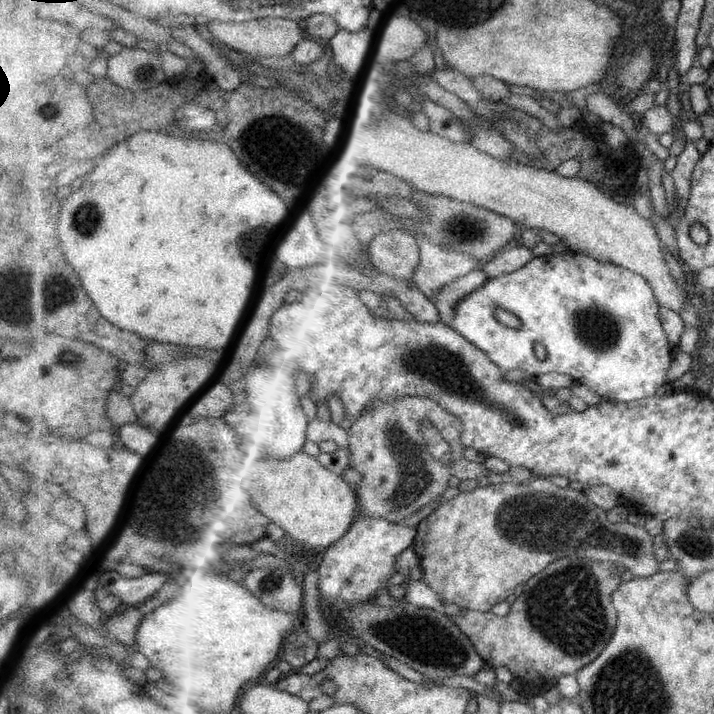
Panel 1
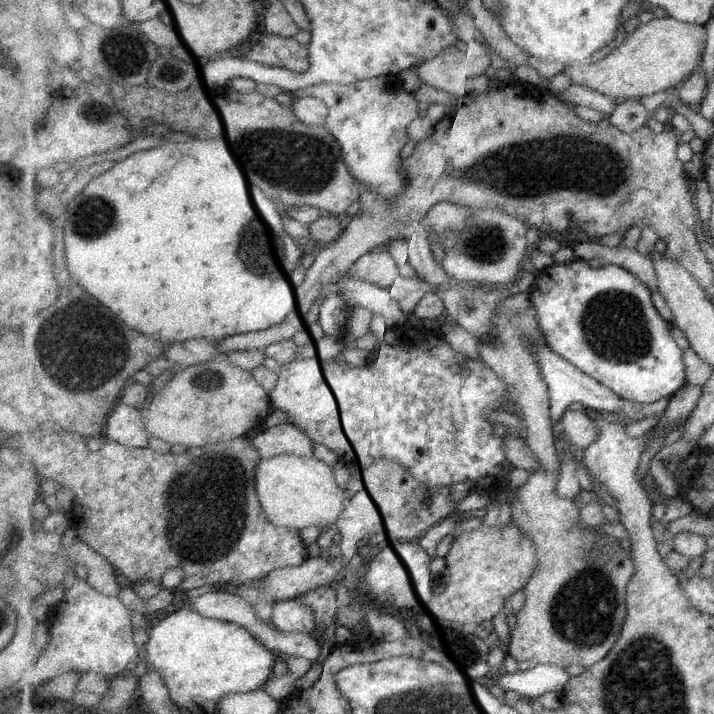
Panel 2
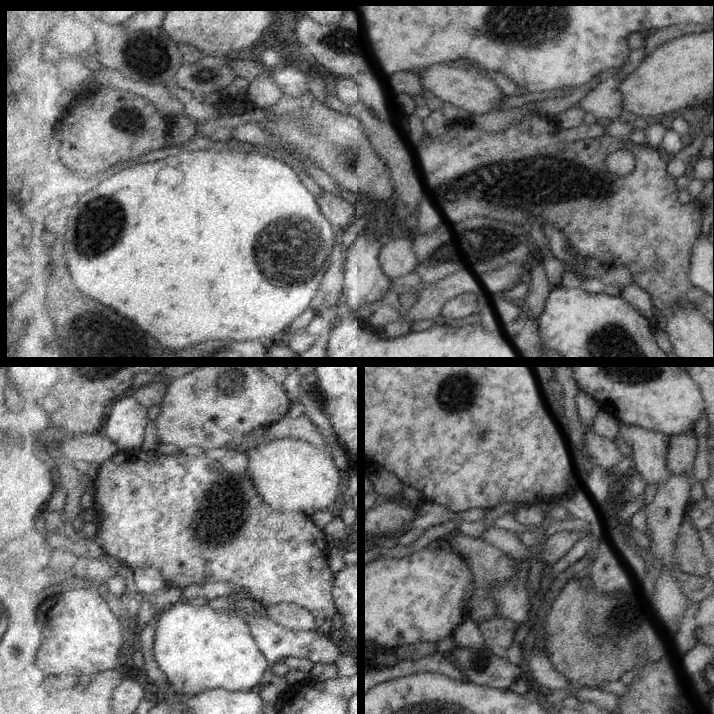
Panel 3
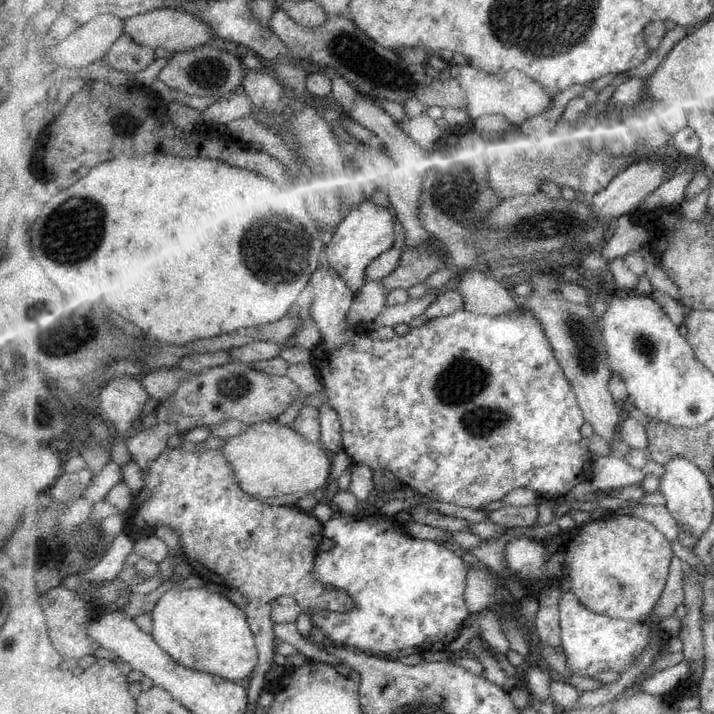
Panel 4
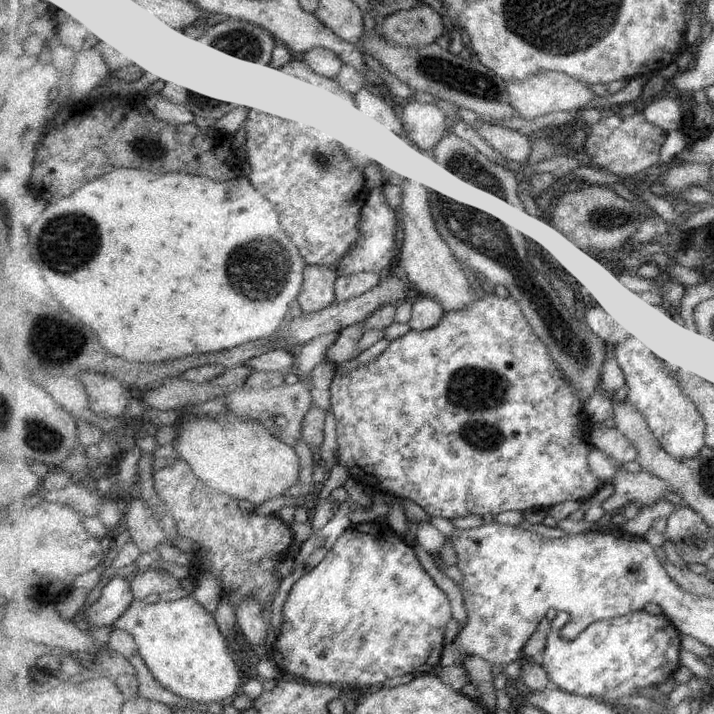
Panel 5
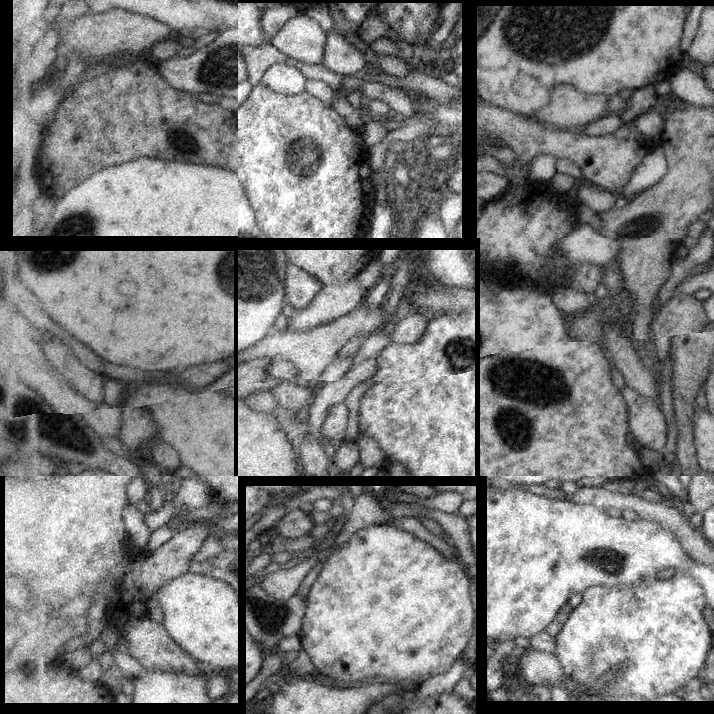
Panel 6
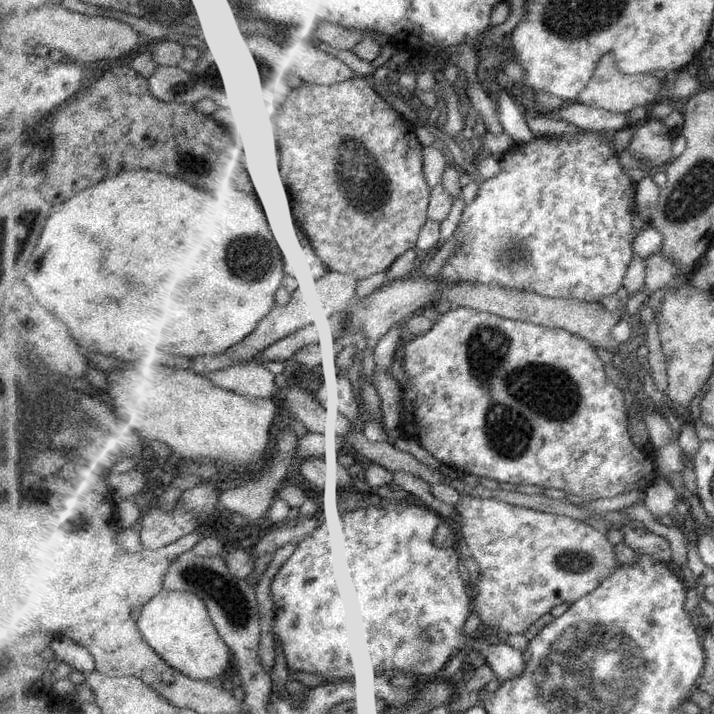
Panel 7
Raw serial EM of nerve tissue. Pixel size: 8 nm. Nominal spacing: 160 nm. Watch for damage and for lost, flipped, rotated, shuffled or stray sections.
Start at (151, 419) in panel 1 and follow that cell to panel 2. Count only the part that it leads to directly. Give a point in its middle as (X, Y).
(214, 403)

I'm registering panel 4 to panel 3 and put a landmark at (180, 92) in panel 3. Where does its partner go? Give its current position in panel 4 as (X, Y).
(157, 88)

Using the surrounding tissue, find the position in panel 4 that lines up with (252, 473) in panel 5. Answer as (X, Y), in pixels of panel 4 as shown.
(263, 463)

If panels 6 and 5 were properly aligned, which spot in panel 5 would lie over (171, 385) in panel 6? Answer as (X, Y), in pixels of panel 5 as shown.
(182, 380)

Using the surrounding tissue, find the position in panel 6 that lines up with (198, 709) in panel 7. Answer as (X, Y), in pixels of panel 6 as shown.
(221, 697)

